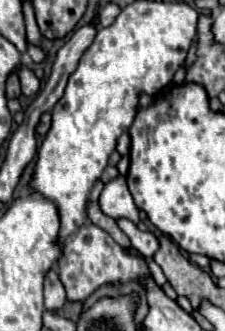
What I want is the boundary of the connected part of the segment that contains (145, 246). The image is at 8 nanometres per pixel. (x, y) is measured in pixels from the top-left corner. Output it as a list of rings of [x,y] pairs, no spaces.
[[[120,219],[120,221],[118,221],[118,227],[130,237],[132,247],[134,247],[140,255],[144,255],[146,259],[150,259],[150,257],[156,253],[158,241],[156,241],[156,237],[154,237],[152,233],[140,231],[130,219]]]

